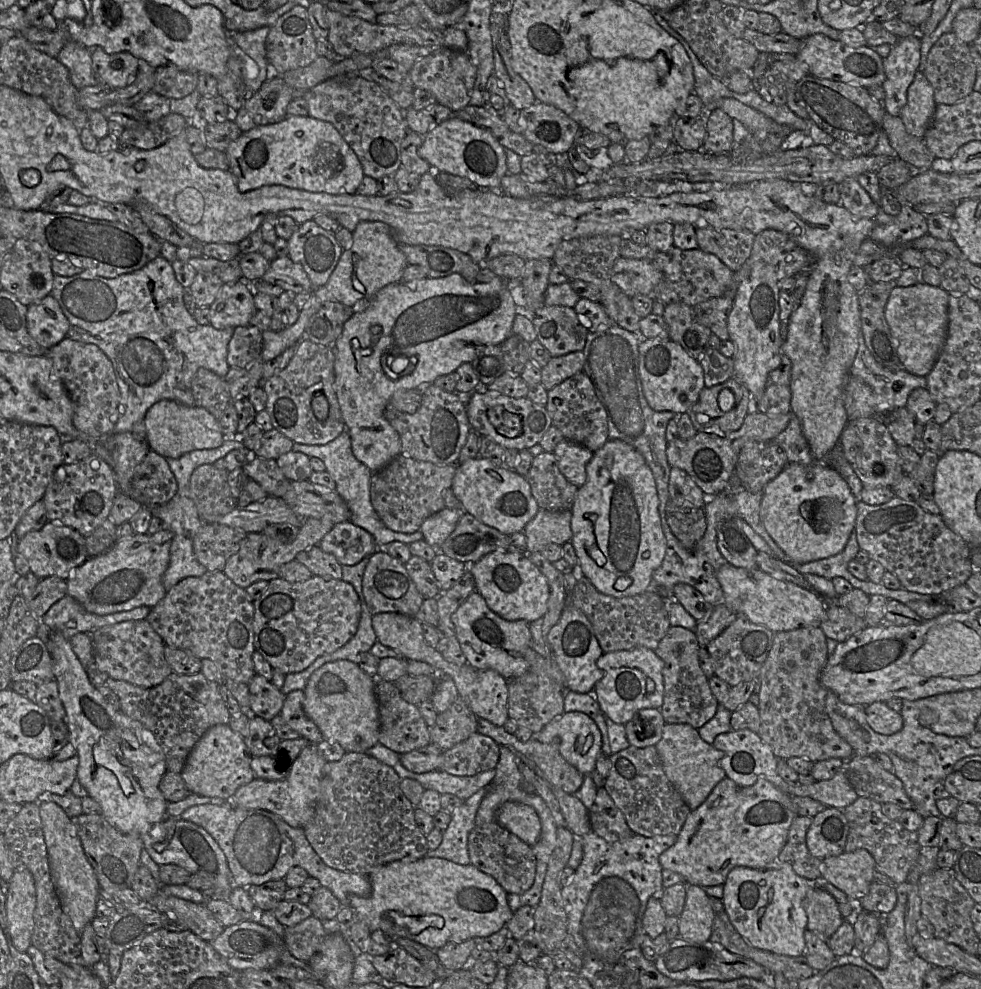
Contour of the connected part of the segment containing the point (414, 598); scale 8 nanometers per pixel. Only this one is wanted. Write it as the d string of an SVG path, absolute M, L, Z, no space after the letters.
M378 549L370 557L362 579L362 593L372 615L397 612L415 617L425 597L418 591L405 564L392 557L384 549Z

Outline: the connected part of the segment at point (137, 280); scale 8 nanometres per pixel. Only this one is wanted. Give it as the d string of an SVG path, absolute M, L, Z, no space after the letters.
M161 255L147 263L143 268L131 273L122 274L115 278L107 278L99 276L89 269L84 269L79 274L73 276L54 275L53 288L51 295L57 300L64 315L67 317L70 328L67 336L75 341L90 343L97 345L112 362L117 383L121 392L121 414L116 422L112 433L130 432L140 438L146 439L146 427L144 418L149 408L160 400L173 400L186 406L196 406L195 399L192 394L191 384L192 379L198 369L205 368L211 370L221 377L225 377L230 369L227 362L228 344L234 332L235 327L228 327L226 329L216 329L212 325L199 324L193 315L186 309L183 302L183 293L185 288L177 281L171 262Z

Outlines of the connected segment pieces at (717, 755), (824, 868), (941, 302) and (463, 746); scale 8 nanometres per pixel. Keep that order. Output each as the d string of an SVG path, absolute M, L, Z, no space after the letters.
M668 724L655 745L664 772L691 811L697 809L710 795L713 788L726 778L719 763L724 752L705 742L696 728L688 724Z
M858 849L823 859L820 873L828 883L844 892L849 900L858 901L869 893L870 885L875 880L876 863L867 850Z
M916 283L892 289L885 318L897 343L900 361L911 374L926 377L933 369L944 346L949 324L949 293L940 286Z
M478 732L463 742L443 751L439 770L454 776L474 776L493 770L499 760L499 745Z

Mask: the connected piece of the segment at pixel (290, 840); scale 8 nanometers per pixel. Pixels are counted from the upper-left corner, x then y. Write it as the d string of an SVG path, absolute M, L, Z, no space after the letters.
M230 801L222 804L196 805L185 810L181 819L202 827L223 851L234 887L245 888L271 880L283 879L294 866L306 870L321 886L330 890L343 906L349 906L350 895L369 897L372 892L368 875L350 873L327 866L305 837L304 829L293 828L278 815L262 809L240 809Z

